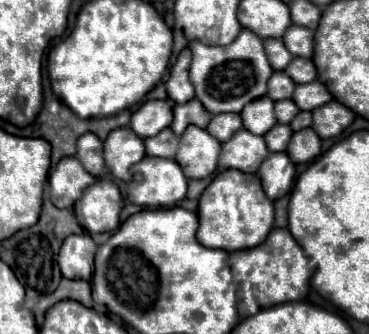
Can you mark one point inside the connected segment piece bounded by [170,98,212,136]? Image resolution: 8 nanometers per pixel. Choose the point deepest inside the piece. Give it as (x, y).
(192, 113)

